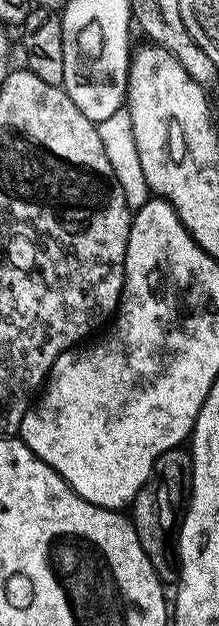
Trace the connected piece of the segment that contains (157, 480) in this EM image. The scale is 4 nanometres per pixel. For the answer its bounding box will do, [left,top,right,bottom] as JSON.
[132,446,190,582]

